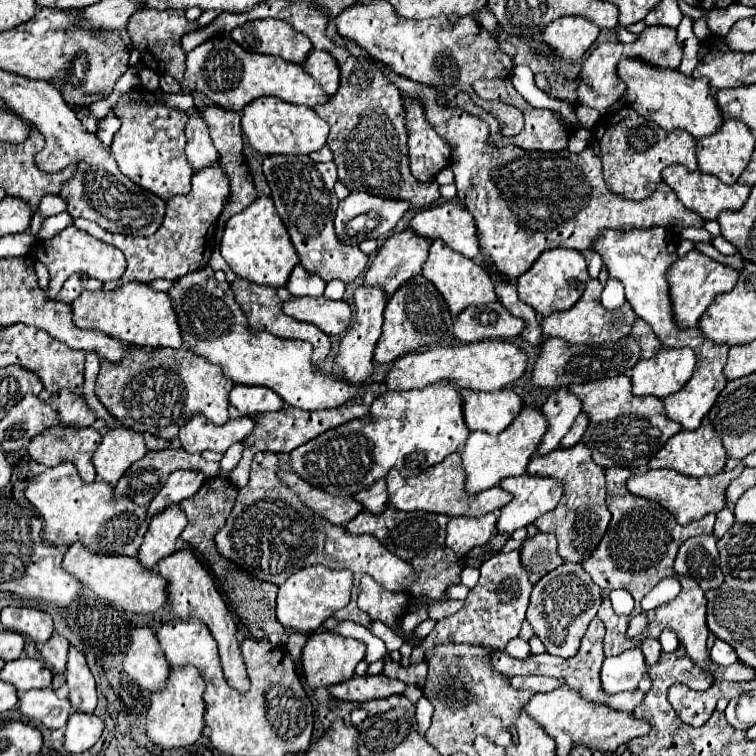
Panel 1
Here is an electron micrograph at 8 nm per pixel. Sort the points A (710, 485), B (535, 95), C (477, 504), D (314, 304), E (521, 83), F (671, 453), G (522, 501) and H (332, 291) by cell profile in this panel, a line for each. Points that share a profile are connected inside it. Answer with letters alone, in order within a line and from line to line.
A
B E
C
D
F
G
H

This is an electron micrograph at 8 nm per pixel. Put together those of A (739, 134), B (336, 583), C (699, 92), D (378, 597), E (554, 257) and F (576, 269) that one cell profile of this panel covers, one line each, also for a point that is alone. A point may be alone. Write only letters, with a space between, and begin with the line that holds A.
A
B
C
D
E F

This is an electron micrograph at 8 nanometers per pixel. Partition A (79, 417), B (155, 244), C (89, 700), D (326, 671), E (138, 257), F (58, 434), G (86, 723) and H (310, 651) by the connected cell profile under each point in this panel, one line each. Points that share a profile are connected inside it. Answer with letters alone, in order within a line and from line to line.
A
B E
C
D H
F
G

